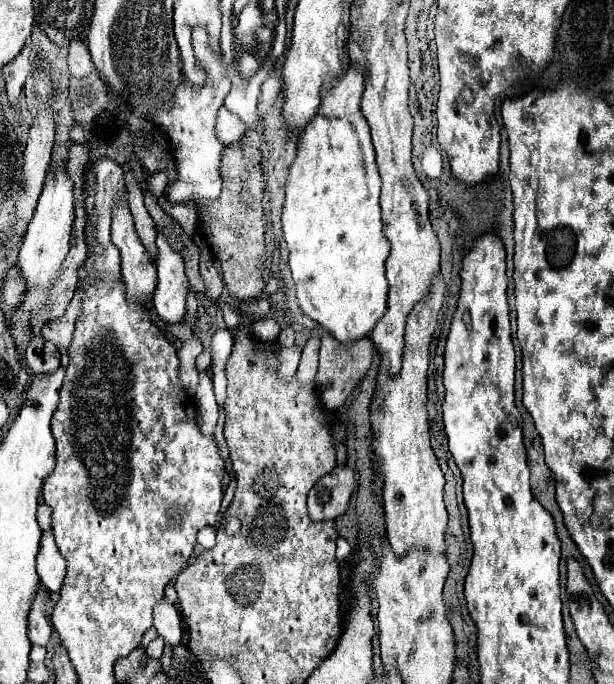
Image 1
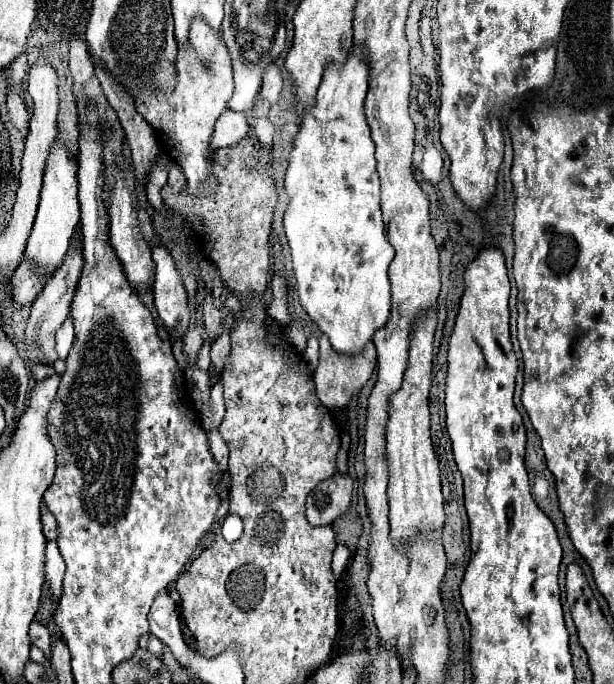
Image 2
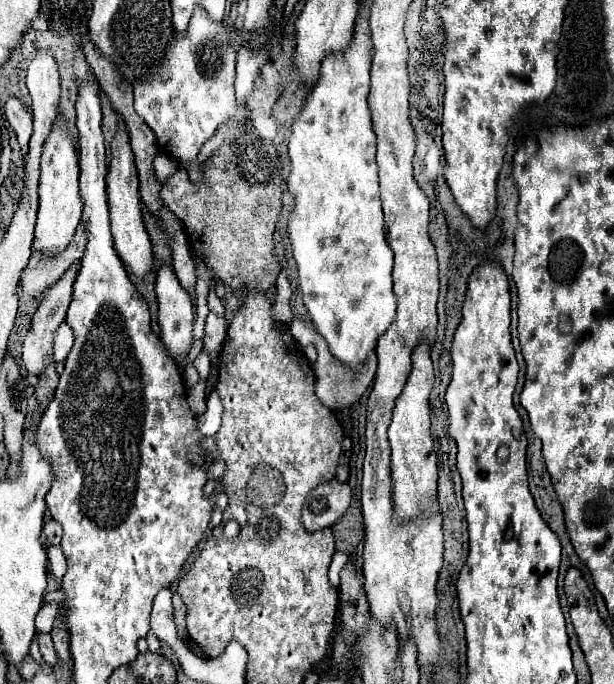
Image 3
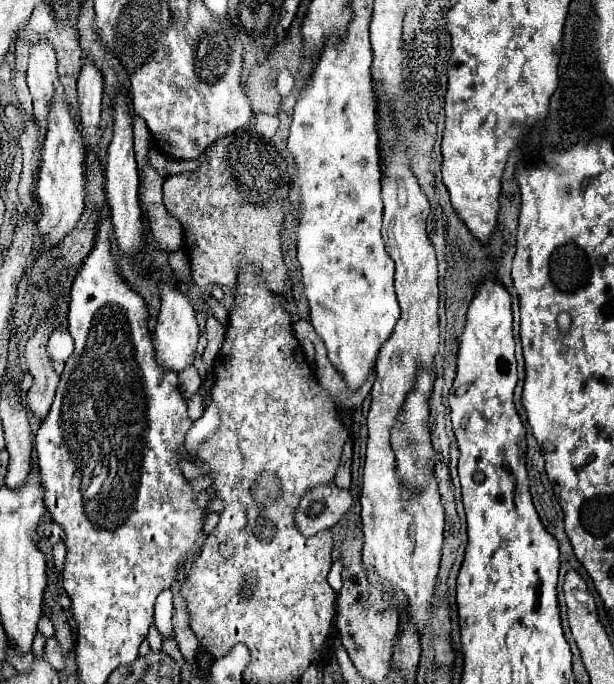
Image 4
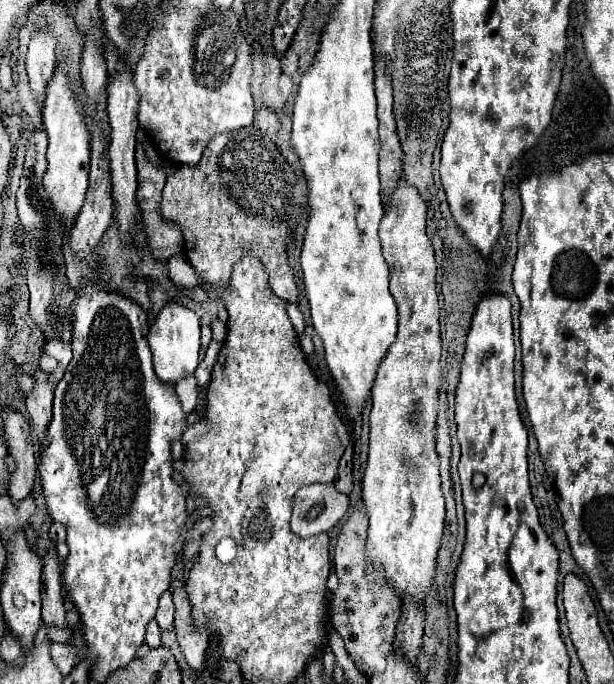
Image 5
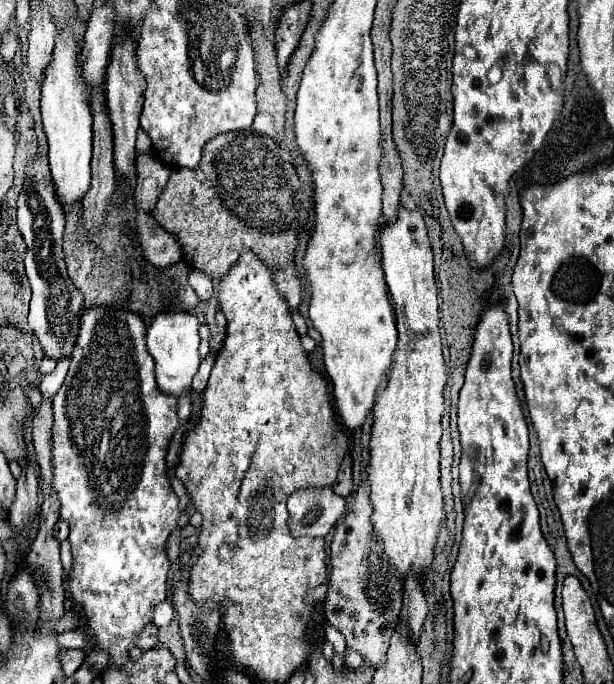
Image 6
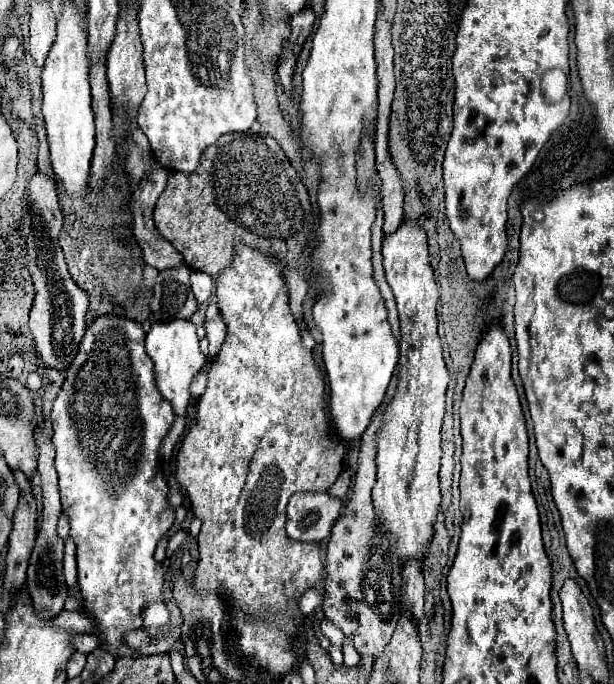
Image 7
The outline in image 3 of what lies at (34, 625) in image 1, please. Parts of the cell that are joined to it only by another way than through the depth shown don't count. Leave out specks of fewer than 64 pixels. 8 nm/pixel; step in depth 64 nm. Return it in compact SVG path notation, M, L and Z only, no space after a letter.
M36 634L38 636L38 642L40 642L40 652L42 652L42 658L46 664L50 666L56 666L58 664L58 654L56 654L56 648L52 644L52 638L50 634Z

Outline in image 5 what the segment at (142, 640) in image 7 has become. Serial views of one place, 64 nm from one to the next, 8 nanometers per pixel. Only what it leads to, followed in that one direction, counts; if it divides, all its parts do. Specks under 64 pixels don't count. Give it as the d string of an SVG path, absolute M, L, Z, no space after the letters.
M152 620L146 628L146 636L144 636L144 644L148 644L150 648L158 648L160 646L160 628L156 624L156 620Z

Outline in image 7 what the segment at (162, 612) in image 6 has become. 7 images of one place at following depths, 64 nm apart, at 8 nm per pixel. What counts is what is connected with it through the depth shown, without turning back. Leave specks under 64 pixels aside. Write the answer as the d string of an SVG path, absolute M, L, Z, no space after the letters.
M154 602L144 610L144 626L162 626L170 620L170 614L164 606L164 602Z

